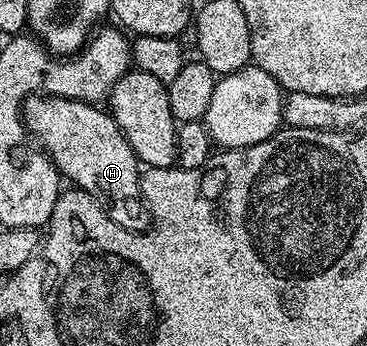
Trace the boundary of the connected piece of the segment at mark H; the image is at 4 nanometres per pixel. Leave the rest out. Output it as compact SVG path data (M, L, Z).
M33 94L23 102L23 121L36 143L55 163L68 183L90 194L105 207L121 228L143 232L152 225L151 212L139 190L141 163L129 148L129 140L117 128L106 109L78 98L57 98L54 94Z

